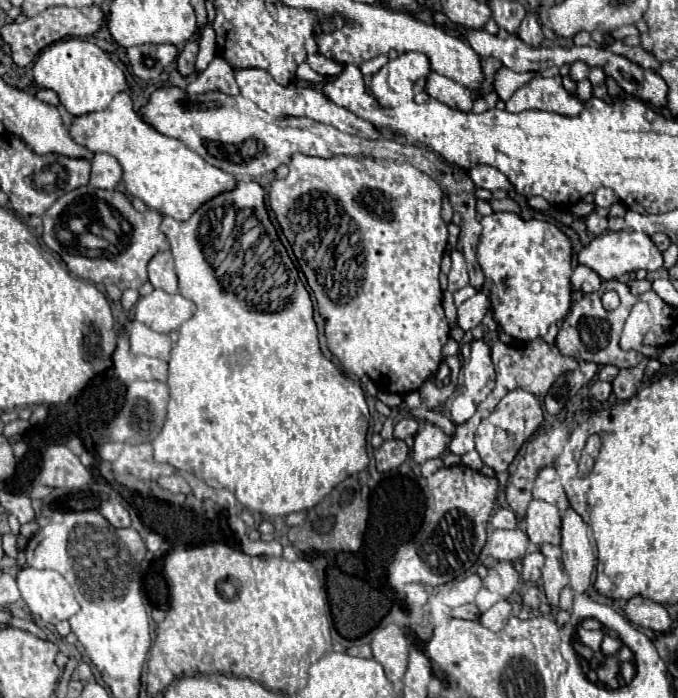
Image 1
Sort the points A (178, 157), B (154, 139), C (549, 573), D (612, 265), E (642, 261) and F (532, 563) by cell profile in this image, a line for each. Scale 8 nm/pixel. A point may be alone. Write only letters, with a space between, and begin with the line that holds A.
A B
C
D E
F

